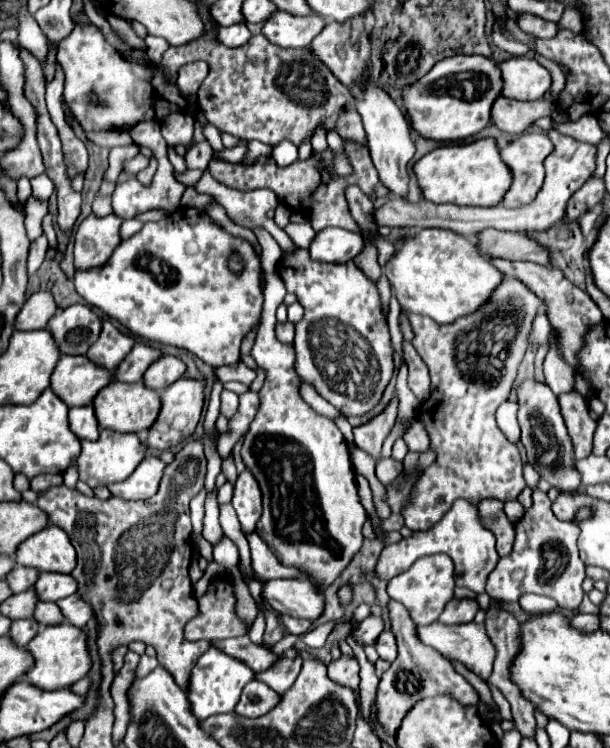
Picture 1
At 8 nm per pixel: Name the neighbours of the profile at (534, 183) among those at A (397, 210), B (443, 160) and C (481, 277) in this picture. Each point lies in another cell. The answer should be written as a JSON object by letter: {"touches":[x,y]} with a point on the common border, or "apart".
{"A":{"touches":[543,180]},"B":{"touches":[510,172]},"C":"apart"}

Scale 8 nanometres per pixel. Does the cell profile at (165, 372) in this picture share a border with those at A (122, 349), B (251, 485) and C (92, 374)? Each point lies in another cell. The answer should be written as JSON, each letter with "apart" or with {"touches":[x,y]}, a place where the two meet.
{"A":"apart","B":"apart","C":"apart"}

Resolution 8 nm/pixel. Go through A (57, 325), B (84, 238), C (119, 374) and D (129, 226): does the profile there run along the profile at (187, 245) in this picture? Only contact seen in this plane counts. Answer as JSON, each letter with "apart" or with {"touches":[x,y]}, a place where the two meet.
{"A":{"touches":[88,304]},"B":{"touches":[101,264]},"C":{"touches":[143,341]},"D":{"touches":[133,234]}}

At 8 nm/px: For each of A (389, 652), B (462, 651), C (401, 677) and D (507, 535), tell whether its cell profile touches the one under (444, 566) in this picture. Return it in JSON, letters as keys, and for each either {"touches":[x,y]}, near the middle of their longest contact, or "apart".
{"A":"apart","B":{"touches":[428,623]},"C":{"touches":[407,610]},"D":"apart"}

